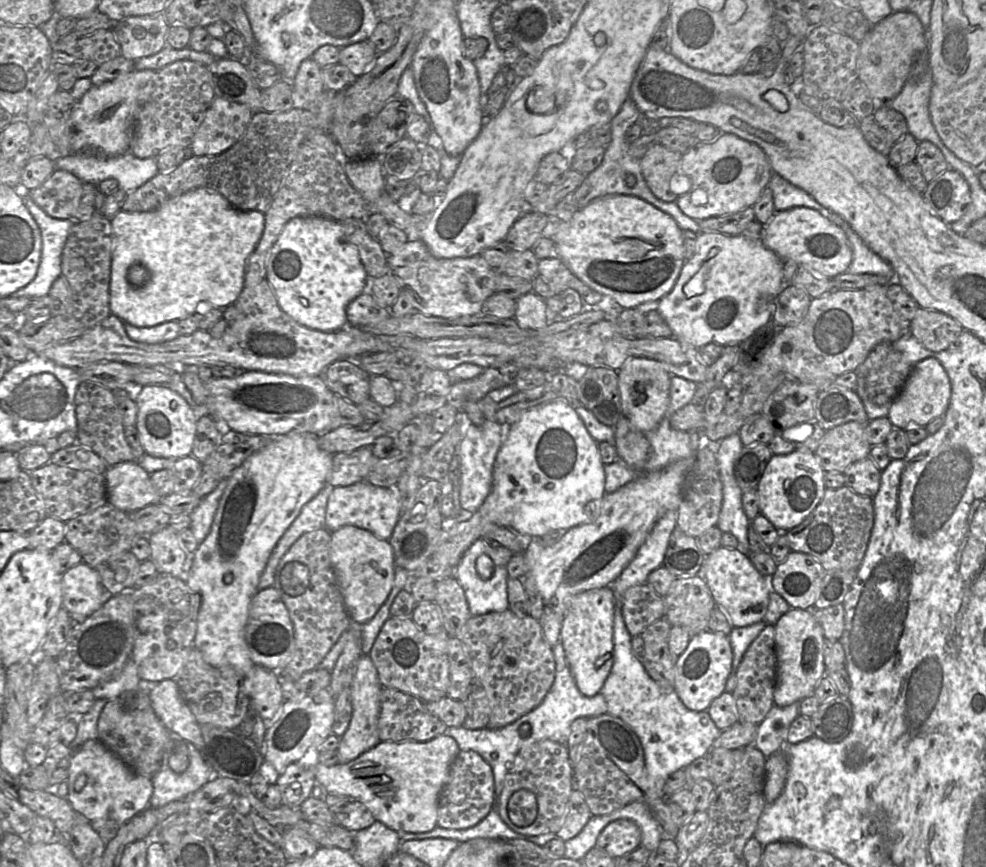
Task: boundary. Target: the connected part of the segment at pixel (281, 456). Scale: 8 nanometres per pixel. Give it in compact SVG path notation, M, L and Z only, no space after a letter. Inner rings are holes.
M291 431L284 435L260 435L270 438L271 442L248 457L244 463L235 469L231 476L228 478L227 486L220 498L217 511L214 516L214 520L209 534L205 540L199 544L198 548L194 552L193 565L188 573L188 579L186 581L190 589L197 592L201 596L201 606L198 613L197 629L194 638L193 646L198 649L205 662L213 667L231 666L238 673L245 676L250 669L255 665L250 658L250 652L246 644L246 624L248 620L249 608L251 601L255 594L258 592L257 587L260 576L267 564L267 561L274 550L276 544L290 527L296 517L299 515L303 506L309 502L318 492L327 485L327 480L332 468L333 454L322 450L318 446L318 436L308 432Z

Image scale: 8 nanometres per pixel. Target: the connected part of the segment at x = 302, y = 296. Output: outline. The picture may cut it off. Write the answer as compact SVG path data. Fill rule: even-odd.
M295 217L271 248L266 278L281 309L299 324L325 332L348 324L347 305L370 285L357 247L348 241L341 222L327 217Z

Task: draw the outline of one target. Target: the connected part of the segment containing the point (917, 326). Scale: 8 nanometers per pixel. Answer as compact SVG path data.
M918 308L909 321L908 333L925 348L940 352L954 344L963 330L959 323L942 312Z

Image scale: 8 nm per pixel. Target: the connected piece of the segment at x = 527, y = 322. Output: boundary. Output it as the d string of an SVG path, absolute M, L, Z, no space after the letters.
M535 292L516 299L515 319L523 329L541 330L547 326L546 301Z

